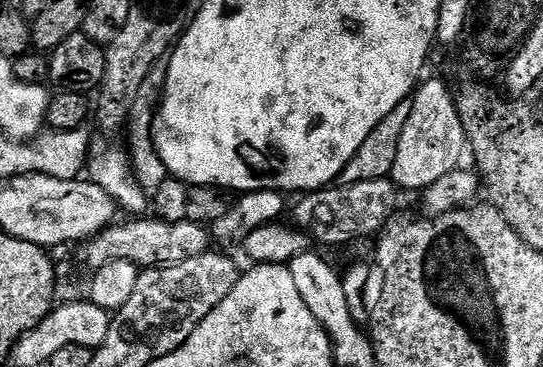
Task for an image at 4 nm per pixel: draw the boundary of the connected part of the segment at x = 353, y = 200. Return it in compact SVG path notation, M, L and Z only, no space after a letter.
M390 179L352 185L335 183L326 189L317 189L314 193L300 196L289 221L312 242L347 245L350 241L361 240L362 237L374 238L394 218L391 216L395 213L395 204L398 203L399 196L400 190Z

